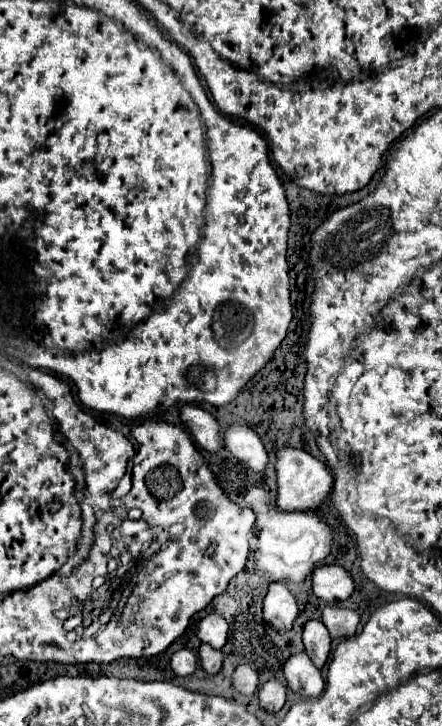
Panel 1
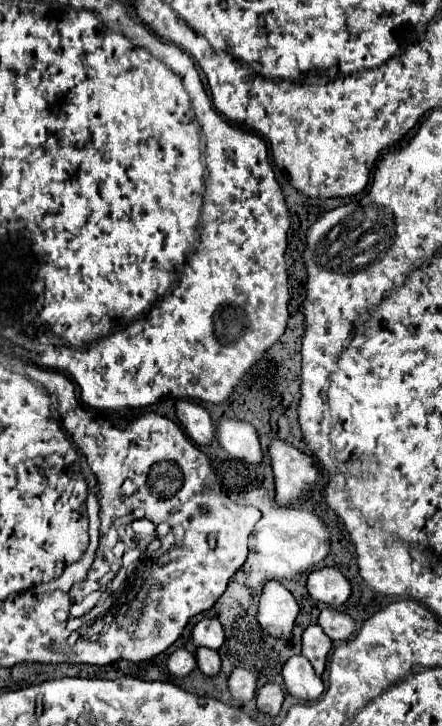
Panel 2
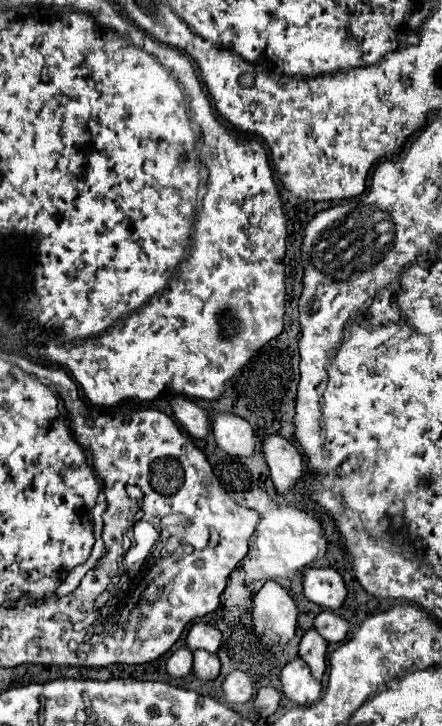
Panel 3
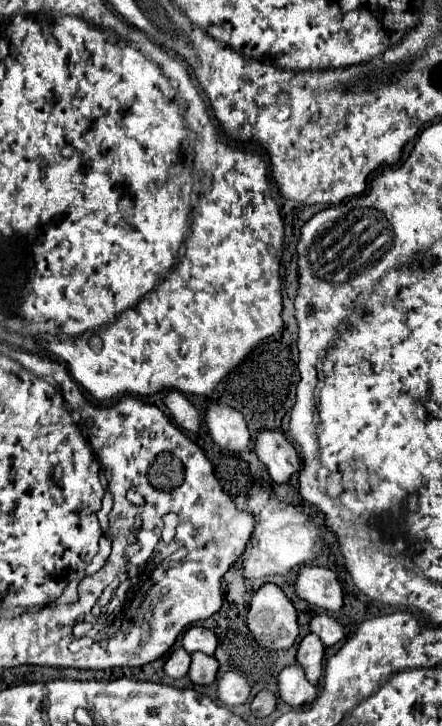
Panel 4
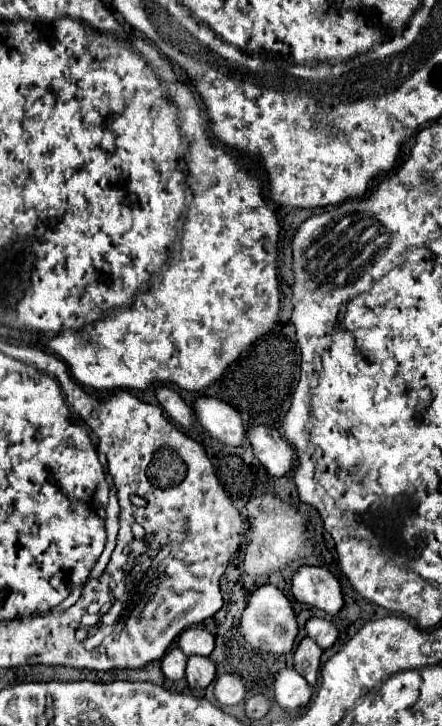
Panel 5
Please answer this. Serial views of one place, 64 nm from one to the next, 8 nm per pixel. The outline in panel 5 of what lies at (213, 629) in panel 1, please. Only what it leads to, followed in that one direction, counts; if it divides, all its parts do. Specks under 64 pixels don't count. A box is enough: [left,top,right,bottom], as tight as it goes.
[178,628,214,656]

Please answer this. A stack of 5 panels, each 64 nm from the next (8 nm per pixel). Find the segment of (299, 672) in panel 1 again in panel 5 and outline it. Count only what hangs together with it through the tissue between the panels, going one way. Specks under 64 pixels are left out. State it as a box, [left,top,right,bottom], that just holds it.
[274,668,312,710]

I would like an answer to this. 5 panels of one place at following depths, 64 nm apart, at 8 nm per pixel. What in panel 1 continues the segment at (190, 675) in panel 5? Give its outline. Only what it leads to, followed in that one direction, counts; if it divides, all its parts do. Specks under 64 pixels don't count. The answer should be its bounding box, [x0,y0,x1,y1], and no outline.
[198,644,224,674]

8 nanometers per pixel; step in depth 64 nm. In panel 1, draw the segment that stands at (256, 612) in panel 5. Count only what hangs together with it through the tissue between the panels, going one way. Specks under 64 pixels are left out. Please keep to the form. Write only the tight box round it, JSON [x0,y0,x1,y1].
[262,582,298,630]

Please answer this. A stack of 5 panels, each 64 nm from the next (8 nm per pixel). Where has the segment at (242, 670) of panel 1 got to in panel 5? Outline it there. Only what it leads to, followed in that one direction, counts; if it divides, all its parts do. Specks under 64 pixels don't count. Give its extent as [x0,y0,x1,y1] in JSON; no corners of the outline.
[214,674,246,706]

